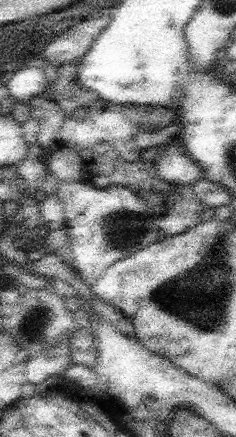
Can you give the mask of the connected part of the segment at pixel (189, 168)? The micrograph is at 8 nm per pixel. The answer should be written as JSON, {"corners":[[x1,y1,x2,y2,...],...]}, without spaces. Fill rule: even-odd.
{"corners":[[176,141,166,144,161,159,156,164,159,175,167,183,175,185,193,185,201,179,203,171,182,145,176,145]]}

